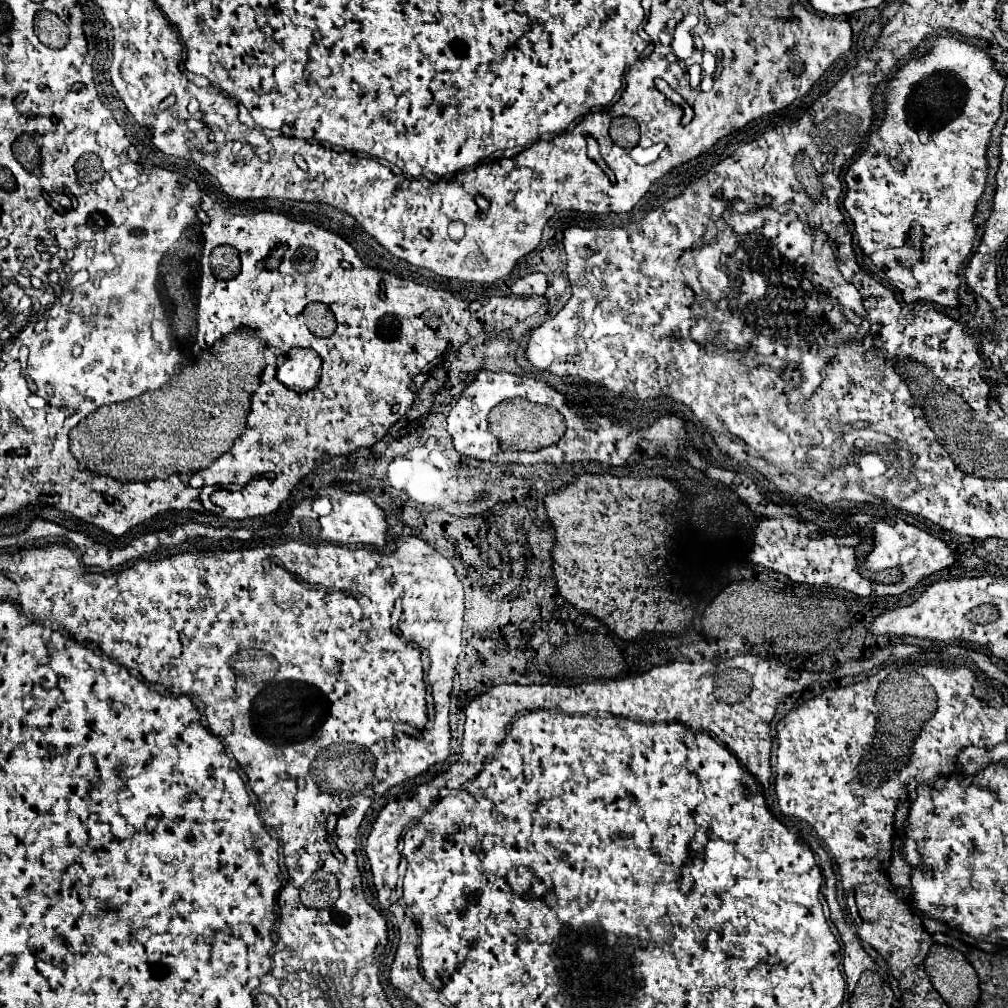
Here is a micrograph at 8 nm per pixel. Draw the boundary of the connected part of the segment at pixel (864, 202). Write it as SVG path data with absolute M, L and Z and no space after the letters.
M939 36L929 54L909 60L887 84L887 118L879 130L871 132L865 152L849 166L845 174L847 196L843 204L853 218L857 244L865 254L873 254L889 246L903 246L913 224L921 224L925 228L925 236L931 236L931 248L925 246L925 256L911 268L915 288L905 284L899 286L905 302L927 300L949 308L957 306L957 272L973 248L975 226L971 220L977 200L985 190L985 152L991 128L1001 116L1003 88L1003 76L993 70L993 62L983 50L949 36Z

